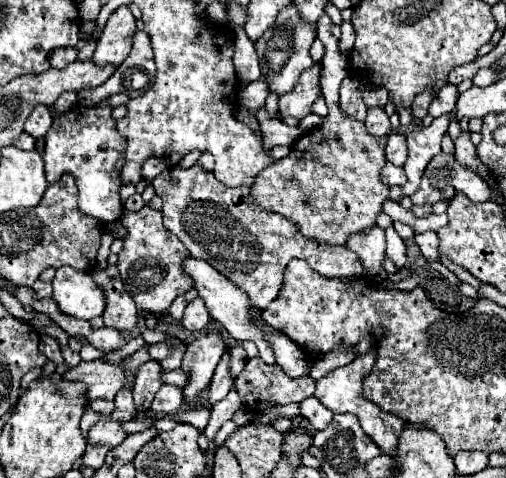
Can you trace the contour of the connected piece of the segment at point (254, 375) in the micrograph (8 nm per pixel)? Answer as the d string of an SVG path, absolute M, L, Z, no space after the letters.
M253 358L247 360L247 366L243 368L243 372L235 378L235 388L243 400L243 408L249 412L263 412L271 406L277 404L291 404L291 402L301 402L309 396L313 396L315 392L315 380L311 376L301 376L301 380L289 378L277 364L275 366L267 366L261 358Z

